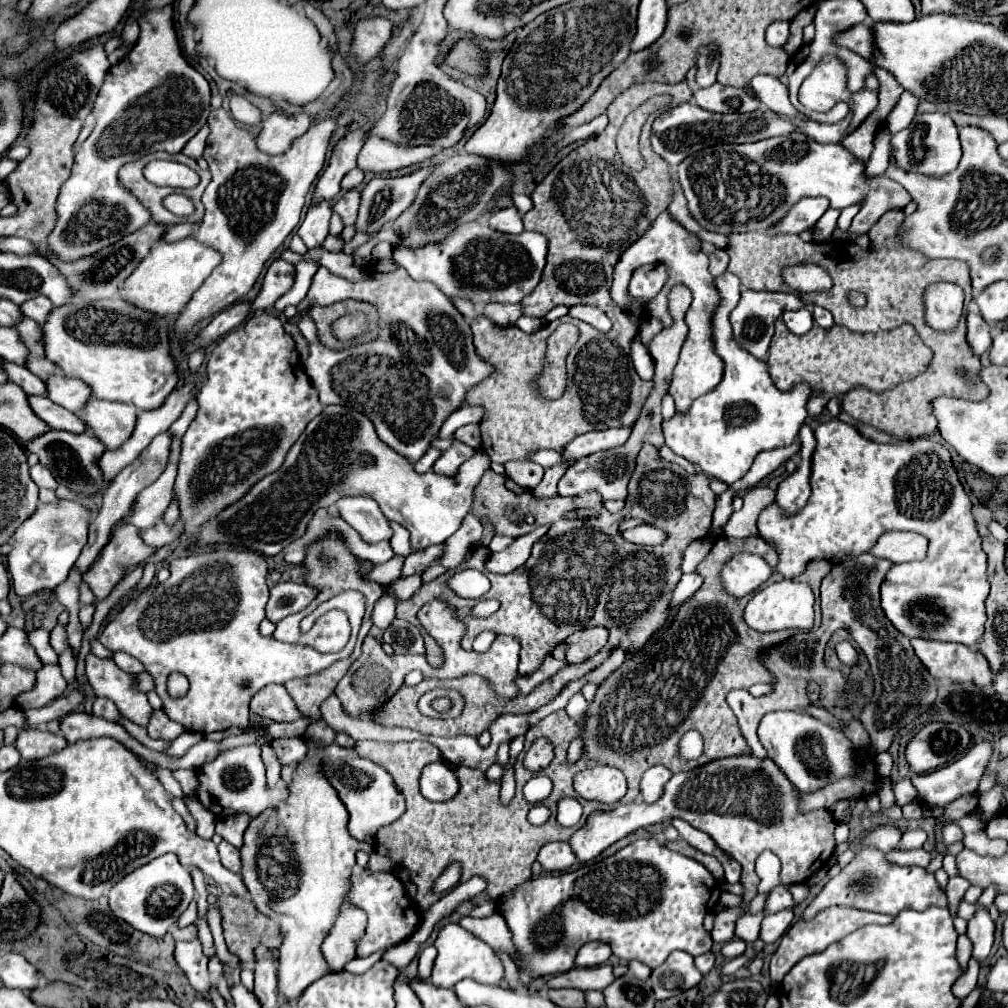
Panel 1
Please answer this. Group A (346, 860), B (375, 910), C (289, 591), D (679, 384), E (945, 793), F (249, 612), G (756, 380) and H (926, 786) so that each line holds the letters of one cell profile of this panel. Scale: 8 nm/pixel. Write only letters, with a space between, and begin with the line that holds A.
A
B
C
D
E H
F
G

